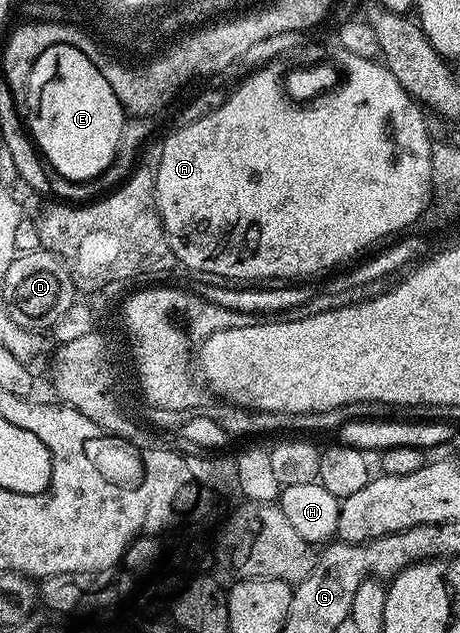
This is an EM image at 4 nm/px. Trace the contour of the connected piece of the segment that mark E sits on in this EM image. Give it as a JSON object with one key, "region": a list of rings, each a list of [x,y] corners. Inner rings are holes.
{"region":[[[56,45],[54,47],[49,47],[48,50],[44,51],[44,53],[36,59],[36,63],[32,67],[30,81],[26,85],[24,117],[28,122],[28,133],[34,144],[40,150],[45,164],[49,166],[49,168],[55,169],[60,175],[67,177],[70,181],[92,181],[94,178],[99,177],[108,166],[114,163],[114,156],[118,150],[120,135],[122,134],[122,127],[124,124],[123,107],[114,101],[113,93],[110,93],[110,89],[108,89],[106,83],[102,81],[102,77],[99,77],[98,73],[95,73],[94,66],[96,65],[92,63],[92,59],[88,59],[88,55],[84,55],[84,51],[80,51],[71,45]]]}

